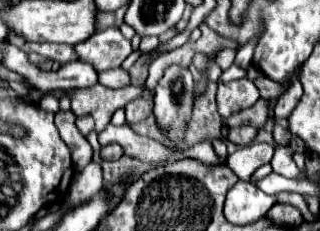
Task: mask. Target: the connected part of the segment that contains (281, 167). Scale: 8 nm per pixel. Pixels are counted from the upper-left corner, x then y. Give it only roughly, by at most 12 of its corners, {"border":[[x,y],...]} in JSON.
{"border":[[276,149],[270,163],[274,172],[299,177],[292,149]]}

